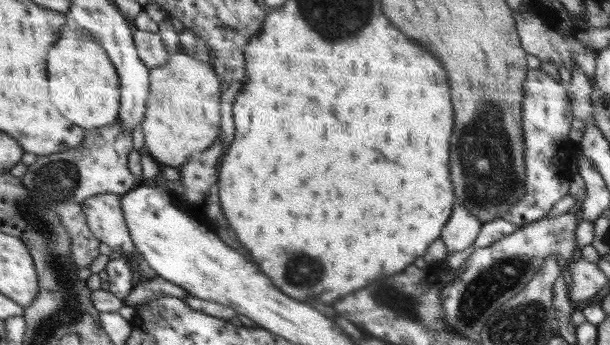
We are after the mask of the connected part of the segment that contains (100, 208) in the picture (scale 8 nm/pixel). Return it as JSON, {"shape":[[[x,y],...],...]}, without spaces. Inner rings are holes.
{"shape":[[[99,193],[87,198],[83,202],[83,211],[93,235],[105,245],[109,245],[114,256],[121,255],[135,262],[139,268],[140,283],[158,276],[158,272],[150,267],[132,243],[124,214],[119,212],[121,211],[121,195]]]}

